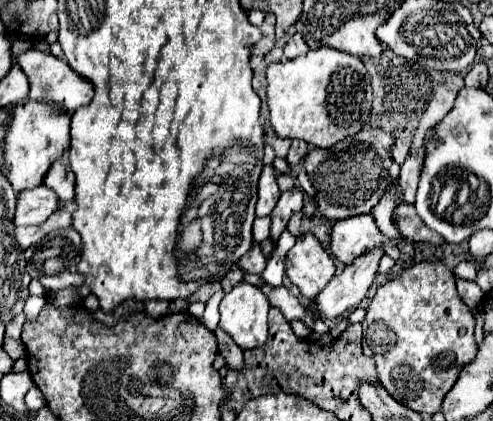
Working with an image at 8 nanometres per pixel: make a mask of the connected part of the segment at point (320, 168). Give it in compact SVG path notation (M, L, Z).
M382 128L360 130L354 138L344 138L330 148L312 148L306 156L304 170L316 190L318 212L326 220L342 220L358 214L370 214L376 202L382 198L384 190L390 186L388 168L392 166L392 156L384 148L392 148L394 138Z

